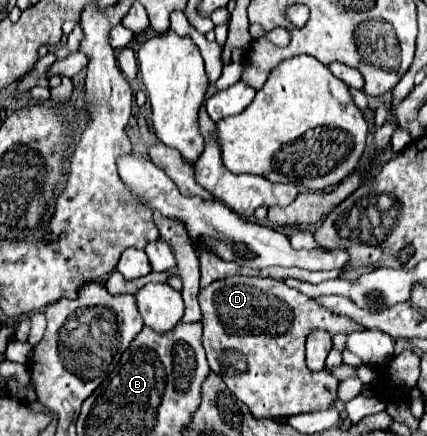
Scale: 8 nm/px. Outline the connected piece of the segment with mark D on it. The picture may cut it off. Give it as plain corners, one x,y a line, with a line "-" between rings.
234,275
234,277
226,277
226,279
220,279
220,281
214,281
210,283
206,289
200,289
200,295
198,295
198,301
200,301
200,309
202,309
202,325
204,325
204,335
202,335
202,345
206,343
206,357
208,357
208,363
210,363
210,369
222,377
222,381
226,383
226,387
250,409
250,413
254,417
268,417
268,419
276,419
276,417
292,417
292,415
298,415
298,413
312,413
312,411
324,411
324,409
332,409
334,407
334,401
338,399
336,395
336,389
338,389
338,381
330,373
330,371
324,369
321,372
312,372
307,368
305,361
305,342
306,337
310,331
314,329
326,329
326,331
332,331
332,335
336,335
338,331
346,331
346,333
352,333
356,329
362,329
358,327
358,323
350,323
350,319
342,319
340,315
332,315
328,309
322,309
322,305
318,305
316,301
312,301
310,297
302,295
300,291
296,289
290,289
284,281
276,281
276,279
262,279
262,277
244,277
244,275

